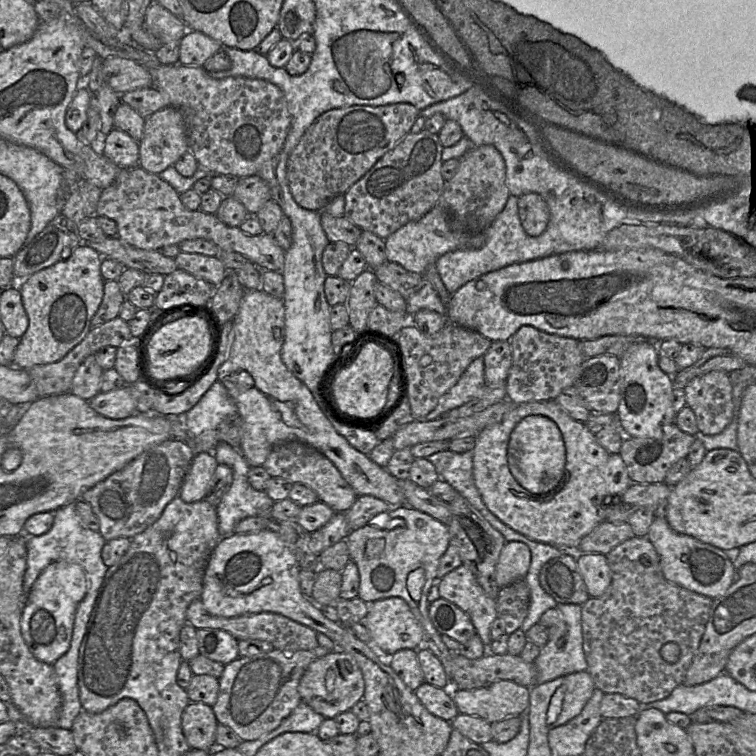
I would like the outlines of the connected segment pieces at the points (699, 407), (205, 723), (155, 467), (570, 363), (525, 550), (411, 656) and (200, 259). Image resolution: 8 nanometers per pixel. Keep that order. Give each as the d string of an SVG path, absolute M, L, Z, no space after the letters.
M715 370L697 376L684 391L686 406L695 414L699 436L717 435L732 421L733 390L728 373Z
M190 702L181 718L182 731L190 749L212 752L218 748L215 744L218 724L211 706L203 702Z
M167 440L145 450L123 469L85 491L81 500L87 502L100 522L99 533L105 541L119 537L131 539L151 526L166 505L178 496L183 478L195 455L181 441Z
M522 326L509 340L512 366L506 379L506 398L515 404L553 401L564 389L572 387L586 359L576 339L552 335L532 326Z
M517 541L506 542L496 564L496 582L504 587L524 579L531 563L529 547Z
M401 649L393 655L382 653L380 659L383 663L389 665L411 690L415 691L424 683L417 650Z
M180 252L174 258L178 269L218 287L226 276L227 270L218 256Z

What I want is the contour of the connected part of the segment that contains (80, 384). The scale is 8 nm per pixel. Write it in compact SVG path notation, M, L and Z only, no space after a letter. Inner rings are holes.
M88 356L77 369L70 393L86 401L100 392L103 369L97 363L95 356Z

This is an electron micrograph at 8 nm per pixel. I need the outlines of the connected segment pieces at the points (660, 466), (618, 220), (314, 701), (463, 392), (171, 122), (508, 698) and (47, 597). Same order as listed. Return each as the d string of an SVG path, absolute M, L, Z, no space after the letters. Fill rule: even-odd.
M676 423L664 427L660 438L625 437L619 455L625 463L629 478L636 484L663 483L668 470L680 459L687 458L694 435L681 431Z
M472 86L464 93L448 100L430 105L420 110L420 115L429 118L434 114L441 114L446 120L457 122L472 143L473 147L492 145L502 155L506 165L506 186L510 196L504 209L495 218L492 224L485 230L486 243L480 249L457 250L442 255L436 261L436 269L448 290L453 295L467 282L476 279L483 274L499 270L503 267L563 254L570 251L593 251L600 249L606 235L614 228L622 224L634 224L627 218L627 205L620 201L613 193L576 175L571 169L555 162L547 153L544 144L540 141L539 132L526 121L524 115L519 113L519 108L503 103L494 95L489 95L477 86ZM528 193L540 195L547 203L550 211L550 219L546 230L537 237L527 235L521 225L518 214L518 198Z
M340 649L312 661L302 675L298 692L302 702L309 705L324 718L335 718L338 714L351 710L363 699L365 683L362 671L354 657Z
M481 356L471 362L457 383L439 399L425 419L436 420L446 412L470 402L478 397L484 386L484 360Z
M169 105L145 119L139 141L139 166L160 174L189 150L187 129L182 112Z
M501 680L478 689L453 689L451 692L460 714L477 716L490 724L508 717L520 717L530 704L530 688L511 680Z
M57 561L41 572L27 593L20 621L23 639L36 659L53 665L68 651L76 610L86 593L86 575L78 564Z

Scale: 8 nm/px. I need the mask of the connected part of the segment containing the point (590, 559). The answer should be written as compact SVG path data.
M584 553L576 561L590 597L602 596L611 584L611 569L606 555Z

